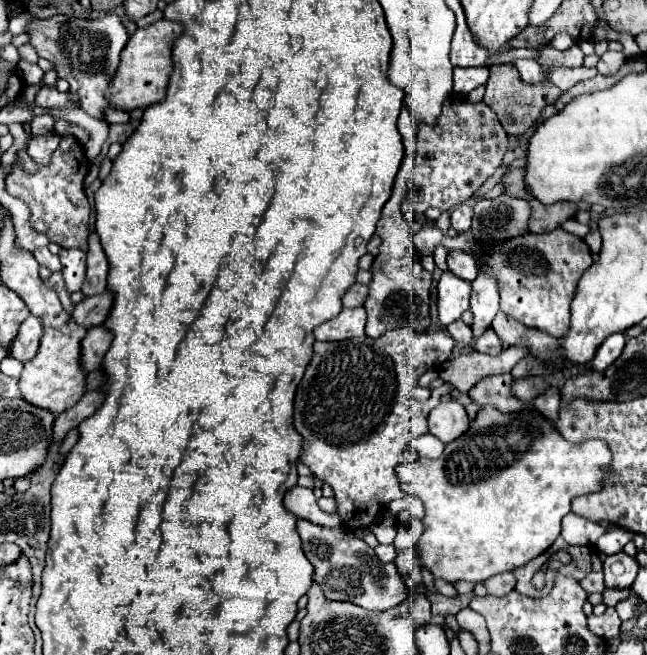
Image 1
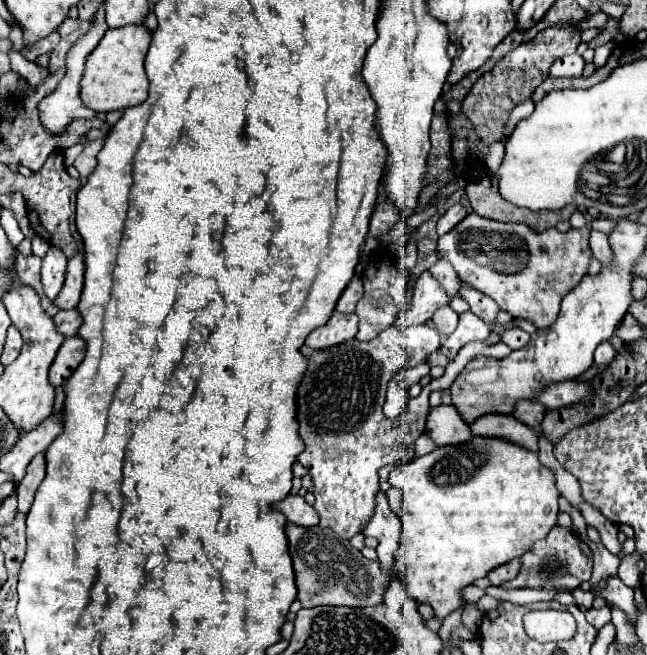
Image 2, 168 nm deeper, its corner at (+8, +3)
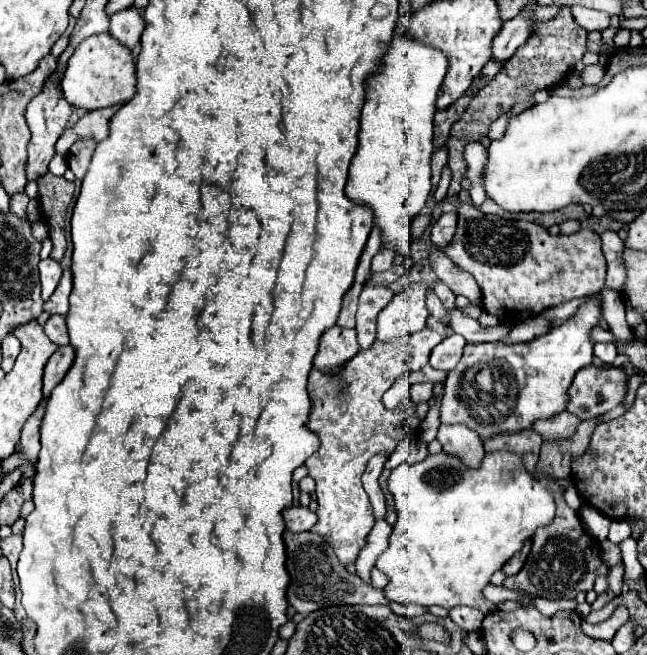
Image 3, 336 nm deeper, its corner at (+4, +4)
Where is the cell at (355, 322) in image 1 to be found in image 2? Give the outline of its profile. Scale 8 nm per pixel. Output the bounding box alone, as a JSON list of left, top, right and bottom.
[306,311,358,349]

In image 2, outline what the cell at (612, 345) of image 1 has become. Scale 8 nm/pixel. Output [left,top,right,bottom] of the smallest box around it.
[594,341,616,367]

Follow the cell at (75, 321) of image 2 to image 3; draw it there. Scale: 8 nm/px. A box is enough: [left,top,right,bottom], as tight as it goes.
[44,316,70,346]

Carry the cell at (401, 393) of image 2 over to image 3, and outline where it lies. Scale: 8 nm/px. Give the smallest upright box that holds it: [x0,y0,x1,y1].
[384,376,410,410]

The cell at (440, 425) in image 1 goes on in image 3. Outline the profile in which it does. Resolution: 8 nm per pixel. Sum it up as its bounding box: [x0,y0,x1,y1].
[438,424,484,468]

